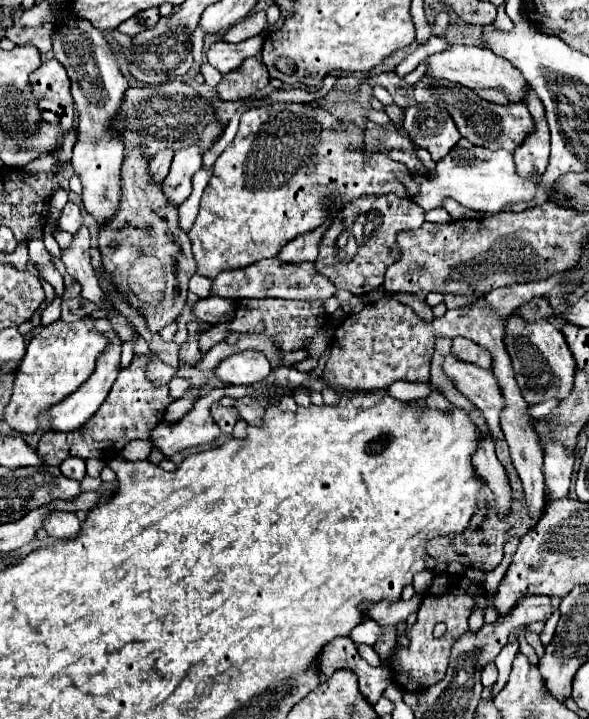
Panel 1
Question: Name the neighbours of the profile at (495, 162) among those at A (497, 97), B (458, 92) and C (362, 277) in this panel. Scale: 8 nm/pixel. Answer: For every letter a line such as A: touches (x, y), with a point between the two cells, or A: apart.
A: apart
B: touches (486, 147)
C: touches (416, 203)

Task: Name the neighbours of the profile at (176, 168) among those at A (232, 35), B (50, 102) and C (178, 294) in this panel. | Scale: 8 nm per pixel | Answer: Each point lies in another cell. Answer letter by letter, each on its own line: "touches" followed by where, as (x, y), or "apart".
A: apart
B: apart
C: touches (167, 197)

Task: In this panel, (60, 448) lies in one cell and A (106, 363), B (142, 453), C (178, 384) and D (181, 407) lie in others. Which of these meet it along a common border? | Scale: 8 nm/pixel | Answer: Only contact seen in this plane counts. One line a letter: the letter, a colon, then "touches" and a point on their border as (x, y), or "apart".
A: touches (95, 410)
B: touches (131, 441)
C: touches (168, 393)
D: touches (165, 410)

